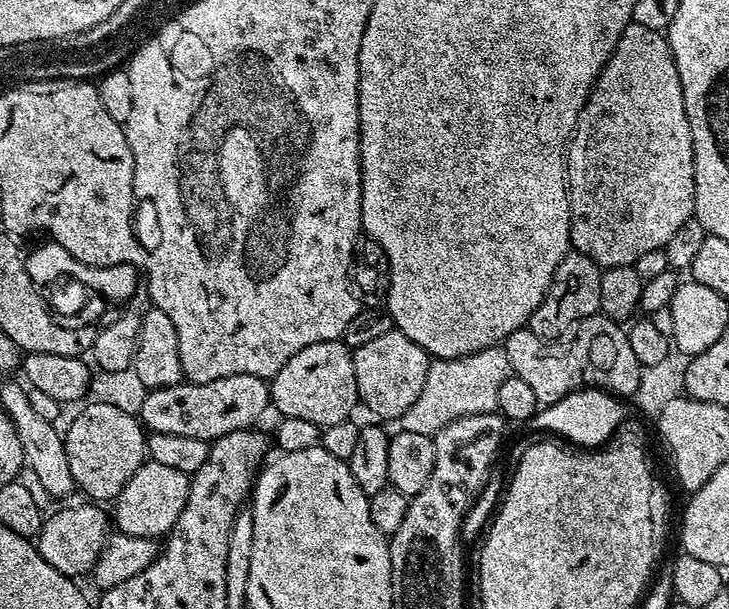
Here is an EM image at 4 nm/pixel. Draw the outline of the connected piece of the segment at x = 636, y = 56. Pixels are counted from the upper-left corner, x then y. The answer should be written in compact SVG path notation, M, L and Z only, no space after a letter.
M630 23L622 30L618 46L592 87L592 93L584 103L582 114L576 123L572 141L568 143L568 201L572 215L572 248L586 254L601 270L605 268L631 268L644 254L659 252L667 246L670 238L682 230L686 221L694 216L694 146L690 138L690 122L686 118L686 106L682 98L682 82L678 82L678 70L674 66L674 54L668 45L665 33L646 30L646 26Z

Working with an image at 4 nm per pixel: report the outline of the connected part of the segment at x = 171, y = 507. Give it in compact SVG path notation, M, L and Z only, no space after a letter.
M149 459L114 501L114 524L121 533L134 538L159 541L171 533L178 522L190 494L190 477L181 471L162 466Z

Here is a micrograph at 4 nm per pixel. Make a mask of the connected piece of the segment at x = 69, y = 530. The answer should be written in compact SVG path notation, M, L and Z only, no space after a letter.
M83 502L77 508L64 508L53 511L47 517L40 531L40 535L36 537L34 543L36 549L42 554L42 558L46 558L46 562L50 562L50 566L54 566L54 570L58 570L58 574L63 576L71 576L73 578L81 578L95 569L104 548L110 541L110 533L108 534L108 524L110 528L110 516L103 512L101 505L96 502Z

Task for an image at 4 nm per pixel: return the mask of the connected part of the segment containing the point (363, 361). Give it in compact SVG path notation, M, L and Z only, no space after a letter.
M398 330L382 334L382 338L374 338L374 342L366 342L366 346L355 349L352 353L354 362L354 378L356 394L361 405L364 404L381 421L399 421L400 417L418 402L422 394L422 386L426 386L426 374L430 357L418 342L406 338Z

